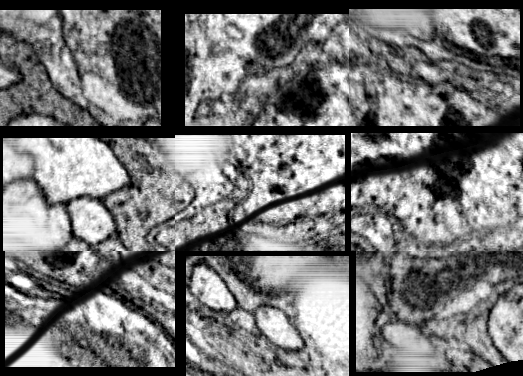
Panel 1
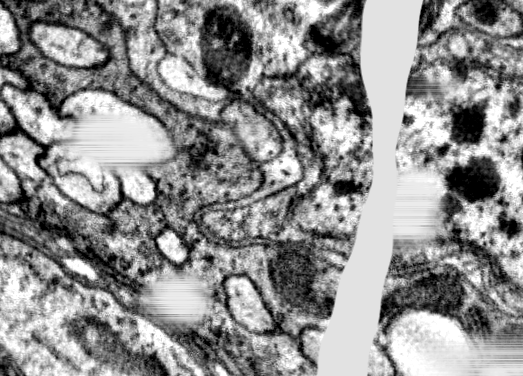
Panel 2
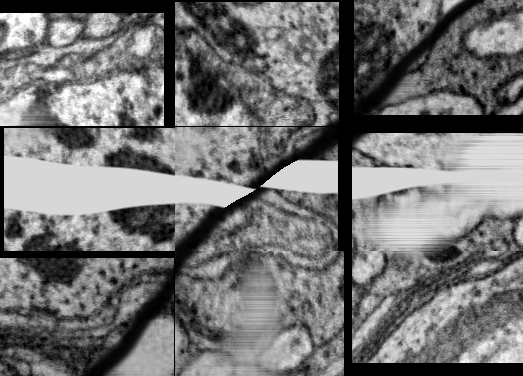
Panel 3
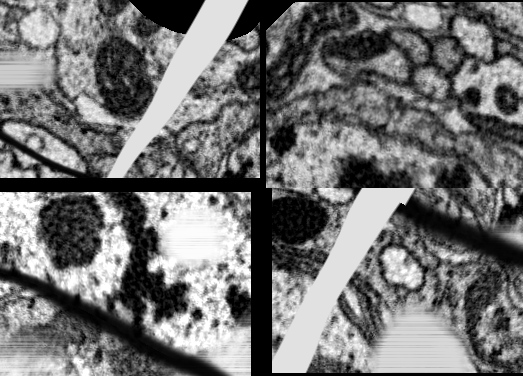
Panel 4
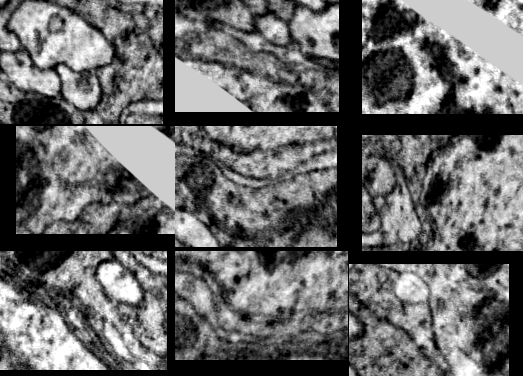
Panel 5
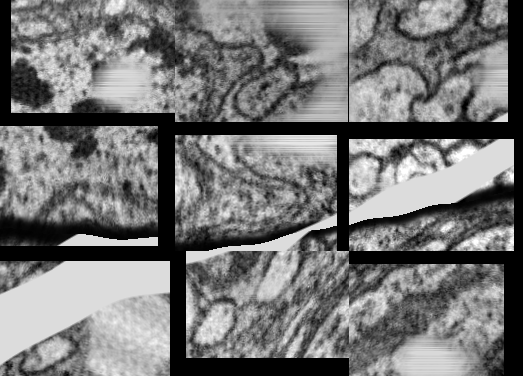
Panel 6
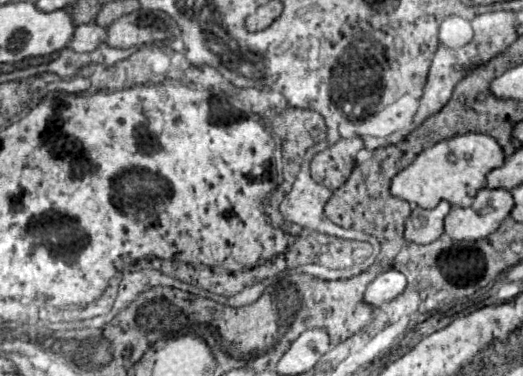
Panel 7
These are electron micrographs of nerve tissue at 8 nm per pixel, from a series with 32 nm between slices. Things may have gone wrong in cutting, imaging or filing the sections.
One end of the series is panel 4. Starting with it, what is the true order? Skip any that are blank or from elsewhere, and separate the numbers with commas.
4, 5, 7, 3, 1, 6, 2

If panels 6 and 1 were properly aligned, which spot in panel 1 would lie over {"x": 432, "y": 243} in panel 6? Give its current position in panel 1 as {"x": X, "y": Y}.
{"x": 29, "y": 282}

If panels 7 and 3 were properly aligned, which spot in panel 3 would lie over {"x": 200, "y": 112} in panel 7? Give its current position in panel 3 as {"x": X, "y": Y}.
{"x": 184, "y": 89}

